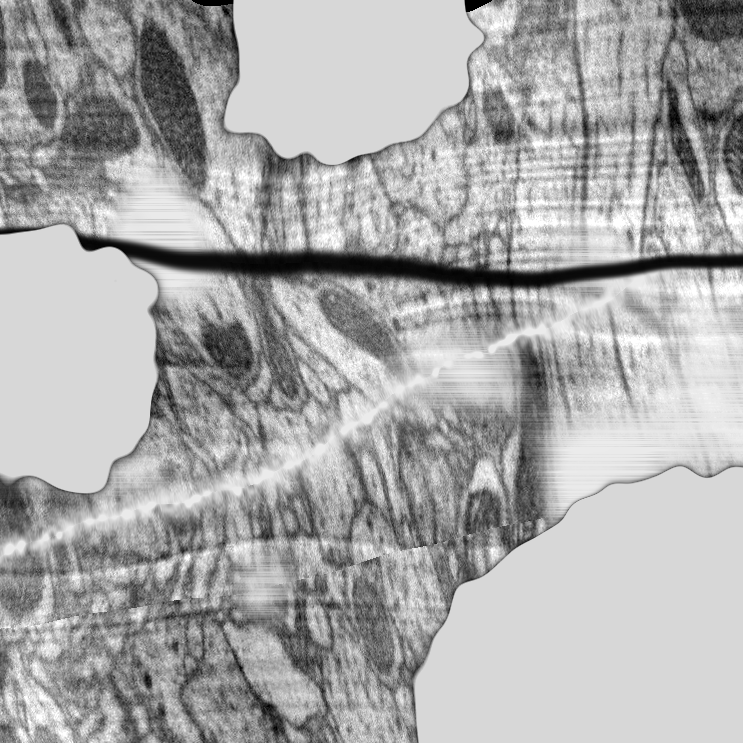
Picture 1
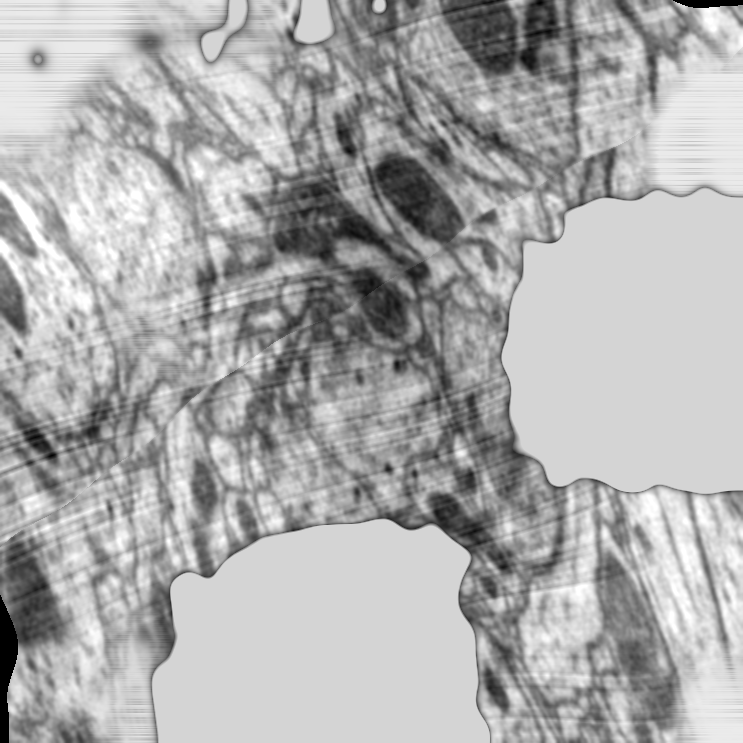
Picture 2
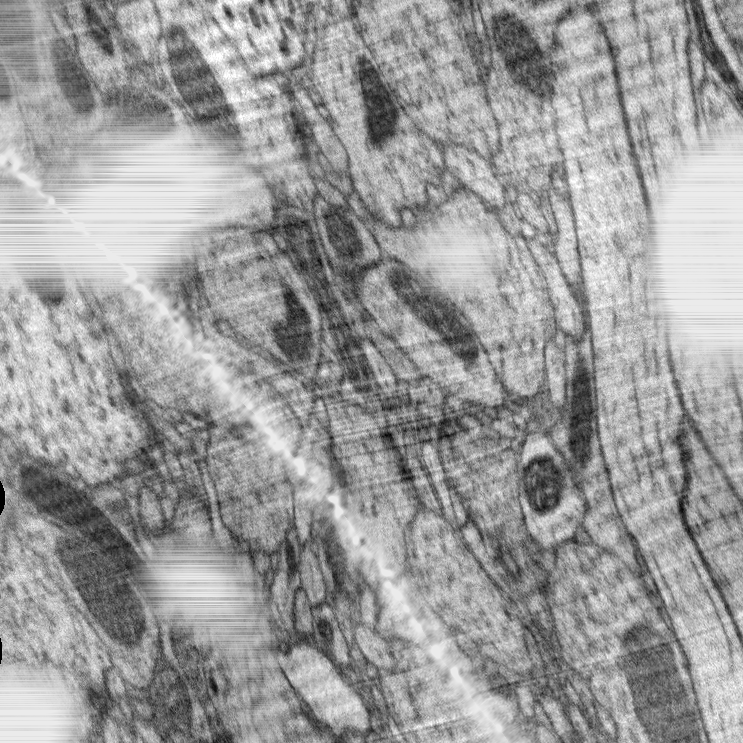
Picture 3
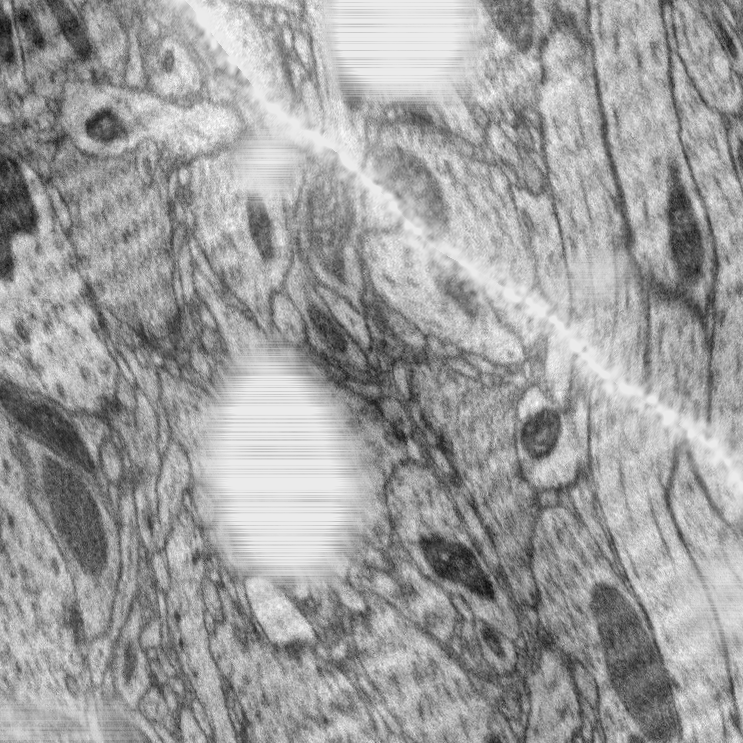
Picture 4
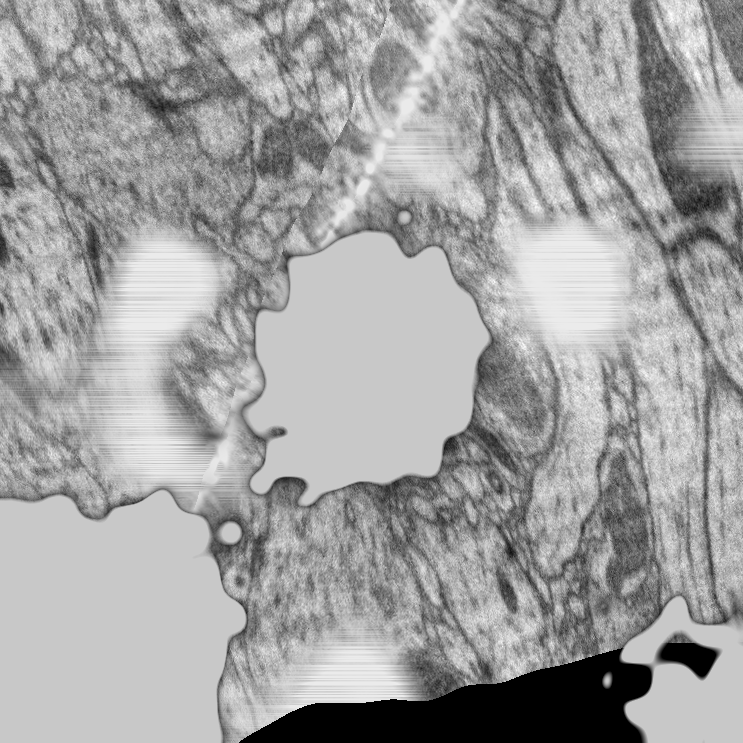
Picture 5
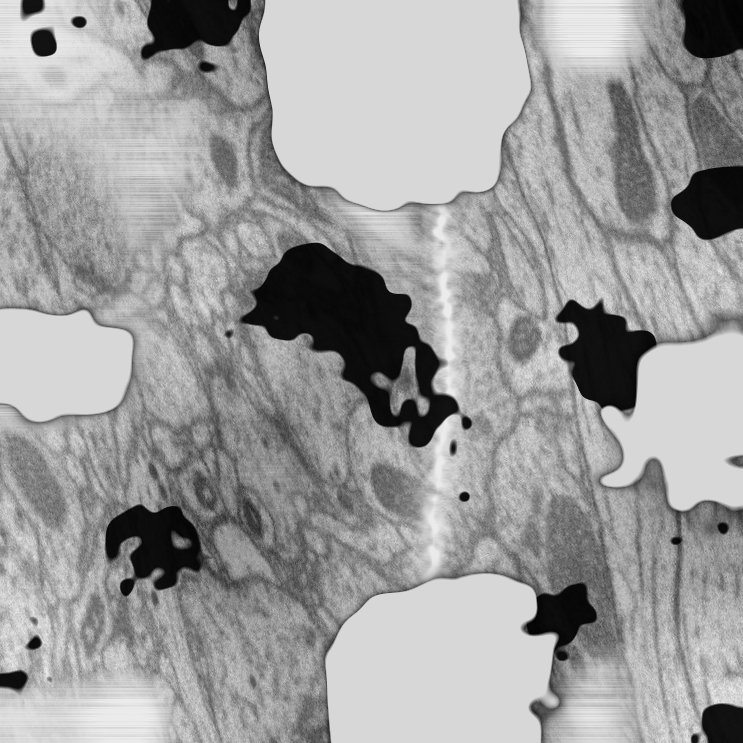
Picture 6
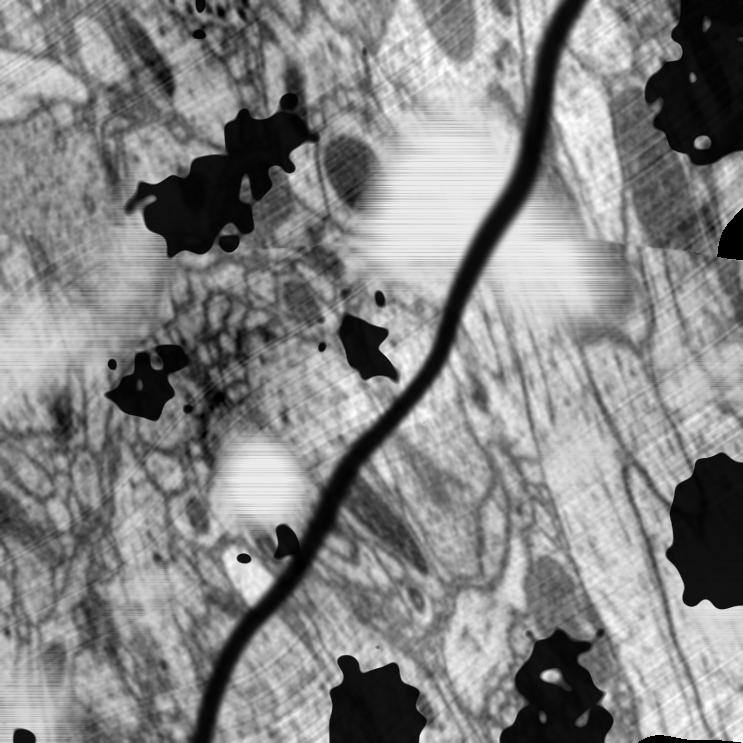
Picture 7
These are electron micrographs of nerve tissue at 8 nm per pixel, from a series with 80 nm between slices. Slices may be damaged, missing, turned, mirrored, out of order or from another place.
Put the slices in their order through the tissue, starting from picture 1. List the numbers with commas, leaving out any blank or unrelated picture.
1, 3, 4, 6, 7, 2, 5

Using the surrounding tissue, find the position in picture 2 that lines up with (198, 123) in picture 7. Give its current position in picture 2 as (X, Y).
(256, 147)

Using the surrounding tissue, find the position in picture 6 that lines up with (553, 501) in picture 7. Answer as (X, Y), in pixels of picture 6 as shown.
(576, 428)

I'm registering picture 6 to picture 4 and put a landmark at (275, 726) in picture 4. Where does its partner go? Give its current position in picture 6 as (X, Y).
(243, 677)

